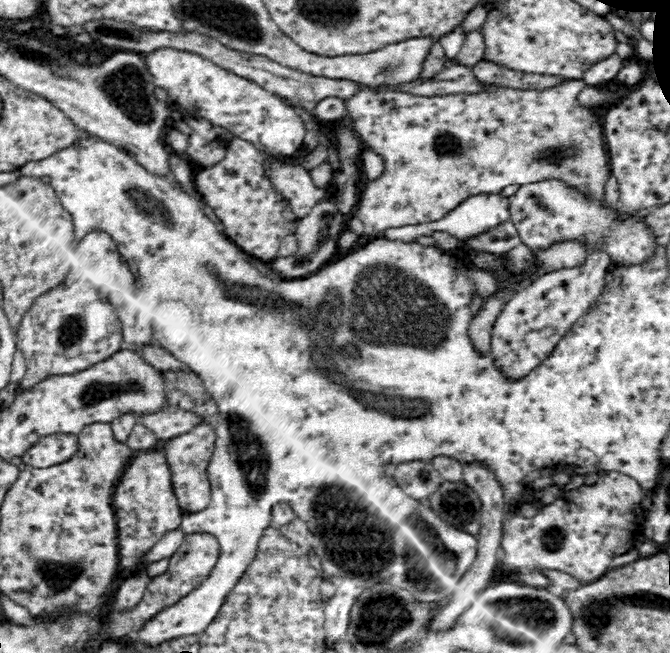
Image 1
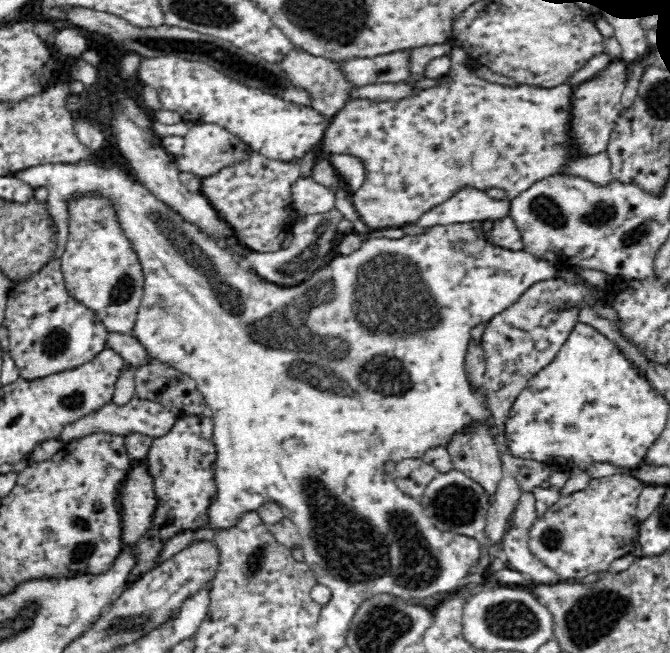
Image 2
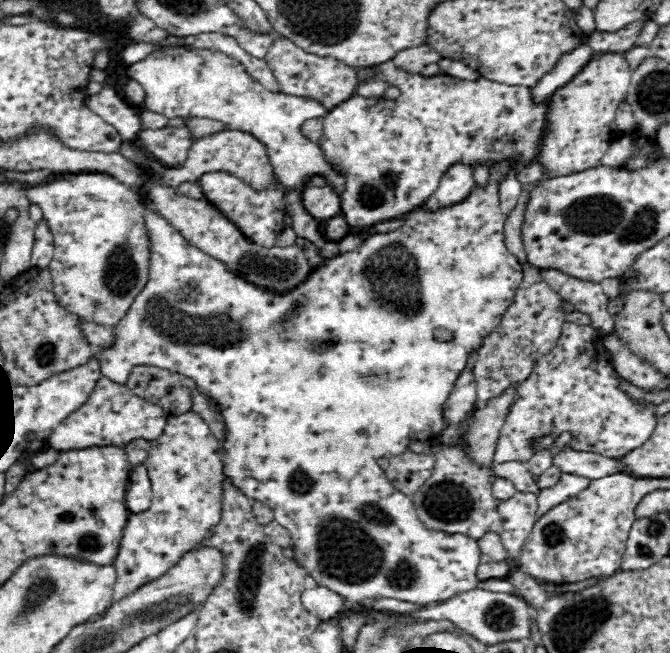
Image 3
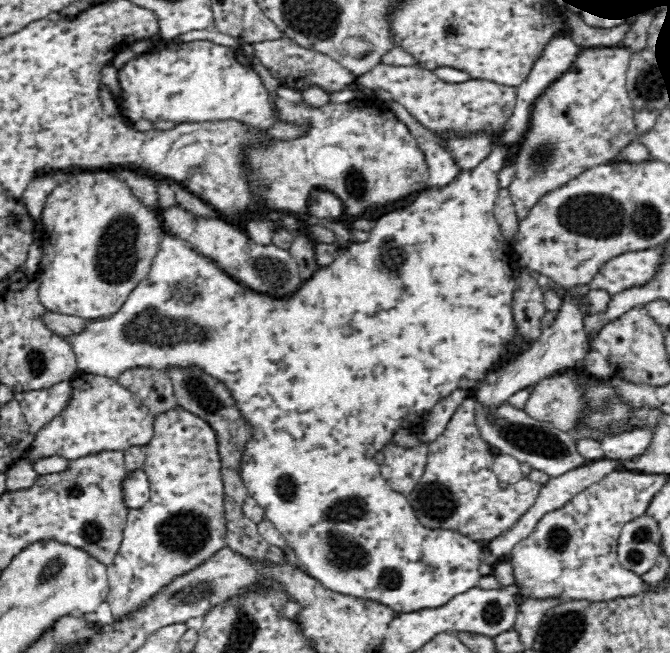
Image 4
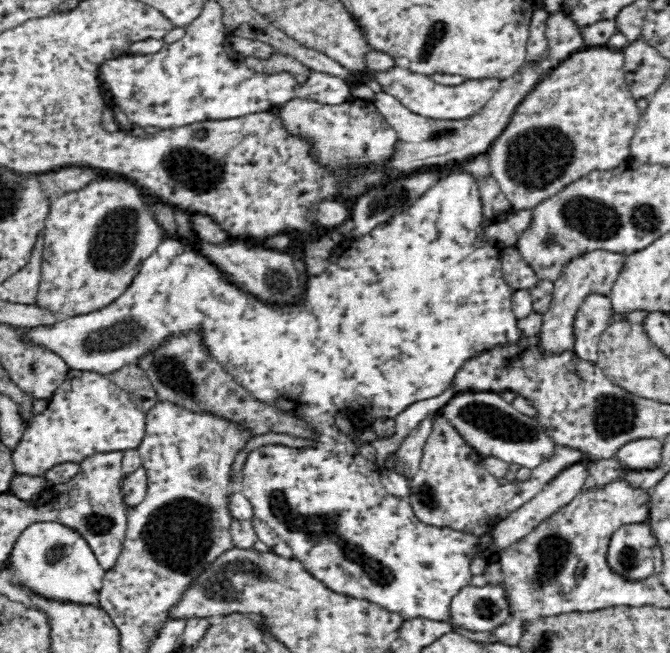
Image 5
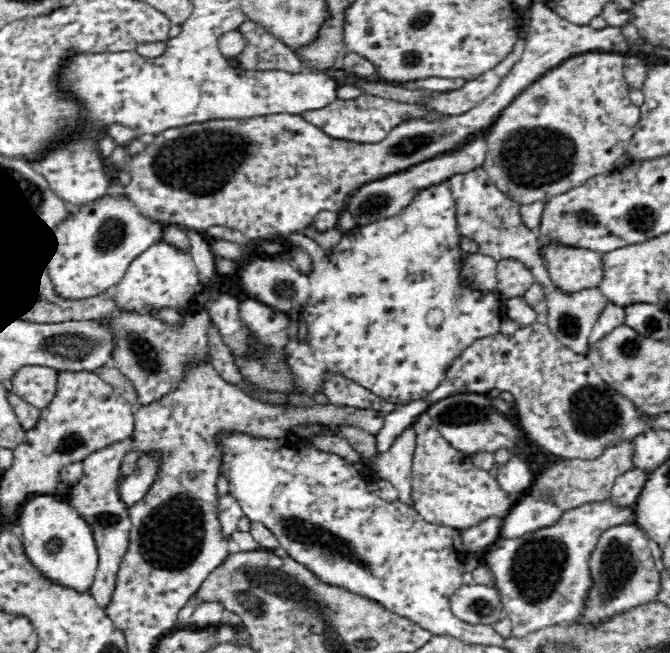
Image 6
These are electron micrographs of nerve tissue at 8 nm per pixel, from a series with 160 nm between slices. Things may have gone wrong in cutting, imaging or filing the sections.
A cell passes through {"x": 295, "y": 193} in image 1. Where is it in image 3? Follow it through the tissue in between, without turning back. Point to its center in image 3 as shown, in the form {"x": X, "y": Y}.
{"x": 322, "y": 203}

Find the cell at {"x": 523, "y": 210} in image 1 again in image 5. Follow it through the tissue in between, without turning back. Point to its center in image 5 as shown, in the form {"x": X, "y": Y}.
{"x": 622, "y": 210}

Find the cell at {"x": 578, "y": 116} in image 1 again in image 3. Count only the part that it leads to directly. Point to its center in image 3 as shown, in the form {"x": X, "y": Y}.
{"x": 391, "y": 152}

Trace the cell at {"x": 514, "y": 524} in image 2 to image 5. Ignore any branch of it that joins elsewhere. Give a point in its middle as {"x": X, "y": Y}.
{"x": 452, "y": 490}

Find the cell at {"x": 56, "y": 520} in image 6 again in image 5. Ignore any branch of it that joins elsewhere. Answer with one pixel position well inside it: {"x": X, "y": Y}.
{"x": 53, "y": 559}

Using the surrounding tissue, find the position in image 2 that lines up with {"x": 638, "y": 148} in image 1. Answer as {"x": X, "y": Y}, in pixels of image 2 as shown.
{"x": 641, "y": 150}

